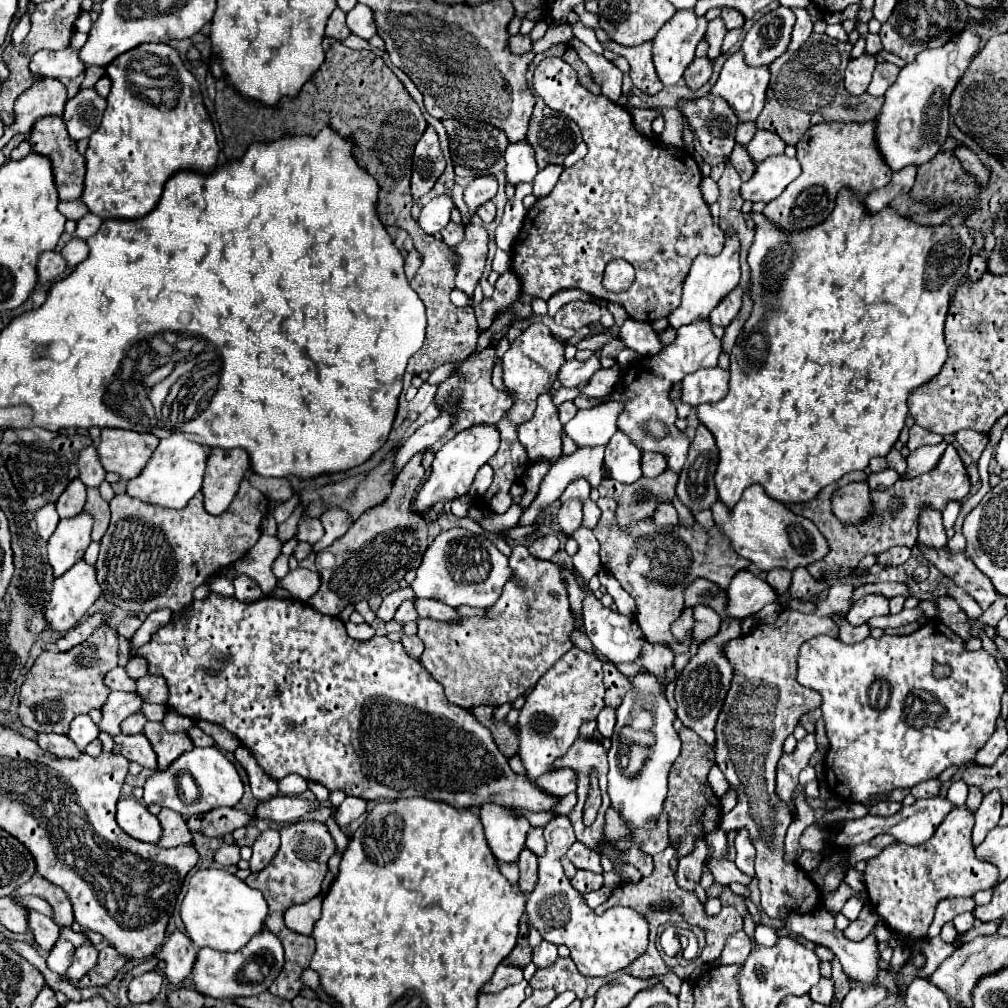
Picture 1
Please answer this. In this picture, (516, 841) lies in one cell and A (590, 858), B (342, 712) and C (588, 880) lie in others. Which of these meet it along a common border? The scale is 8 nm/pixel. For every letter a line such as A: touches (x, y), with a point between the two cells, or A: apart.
A: apart
B: touches (497, 805)
C: apart

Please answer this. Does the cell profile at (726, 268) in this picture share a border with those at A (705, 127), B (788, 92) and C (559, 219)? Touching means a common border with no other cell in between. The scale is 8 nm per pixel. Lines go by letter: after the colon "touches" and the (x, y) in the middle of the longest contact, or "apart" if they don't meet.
A: apart
B: apart
C: touches (689, 270)

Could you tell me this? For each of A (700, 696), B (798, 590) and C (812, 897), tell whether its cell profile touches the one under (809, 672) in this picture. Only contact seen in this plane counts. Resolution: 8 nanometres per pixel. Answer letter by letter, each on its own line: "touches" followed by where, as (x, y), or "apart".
A: apart
B: apart
C: touches (796, 665)

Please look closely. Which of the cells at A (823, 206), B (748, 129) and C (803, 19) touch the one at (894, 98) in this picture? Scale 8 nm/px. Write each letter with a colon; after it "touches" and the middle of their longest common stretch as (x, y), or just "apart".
A: touches (877, 149)
B: apart
C: apart

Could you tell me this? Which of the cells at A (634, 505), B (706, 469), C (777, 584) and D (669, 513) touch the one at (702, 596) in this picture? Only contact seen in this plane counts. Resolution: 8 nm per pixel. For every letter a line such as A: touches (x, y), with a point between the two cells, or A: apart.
A: apart
B: apart
C: apart
D: apart

